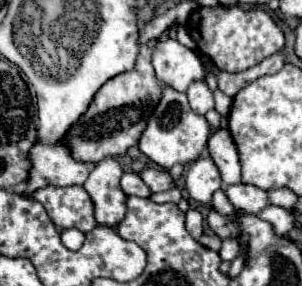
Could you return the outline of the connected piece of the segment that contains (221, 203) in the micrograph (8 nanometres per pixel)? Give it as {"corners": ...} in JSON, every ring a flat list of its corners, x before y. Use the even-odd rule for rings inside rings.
{"corners":[[218,190,214,196,212,196,212,208,224,216,230,216,230,218,236,218,240,212,230,204,228,196,224,194,224,190]]}

